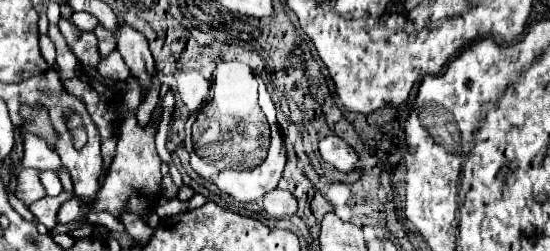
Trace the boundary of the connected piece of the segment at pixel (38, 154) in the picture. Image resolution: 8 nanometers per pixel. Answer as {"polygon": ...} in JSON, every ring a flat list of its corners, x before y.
{"polygon":[[25,130,23,138,25,138,25,156,21,166,29,166,29,168,39,168,39,170,53,170,55,174,61,172,61,160,59,154,55,150,51,150,45,140,37,138,35,134,27,134]]}

